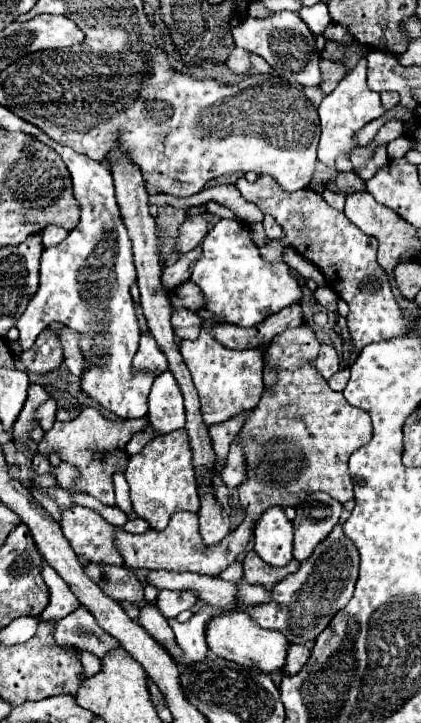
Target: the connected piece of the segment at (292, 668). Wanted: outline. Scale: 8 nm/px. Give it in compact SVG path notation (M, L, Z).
M291 645L289 647L289 653L287 653L285 673L287 675L295 675L305 665L305 661L309 659L311 649L313 649L313 645Z

